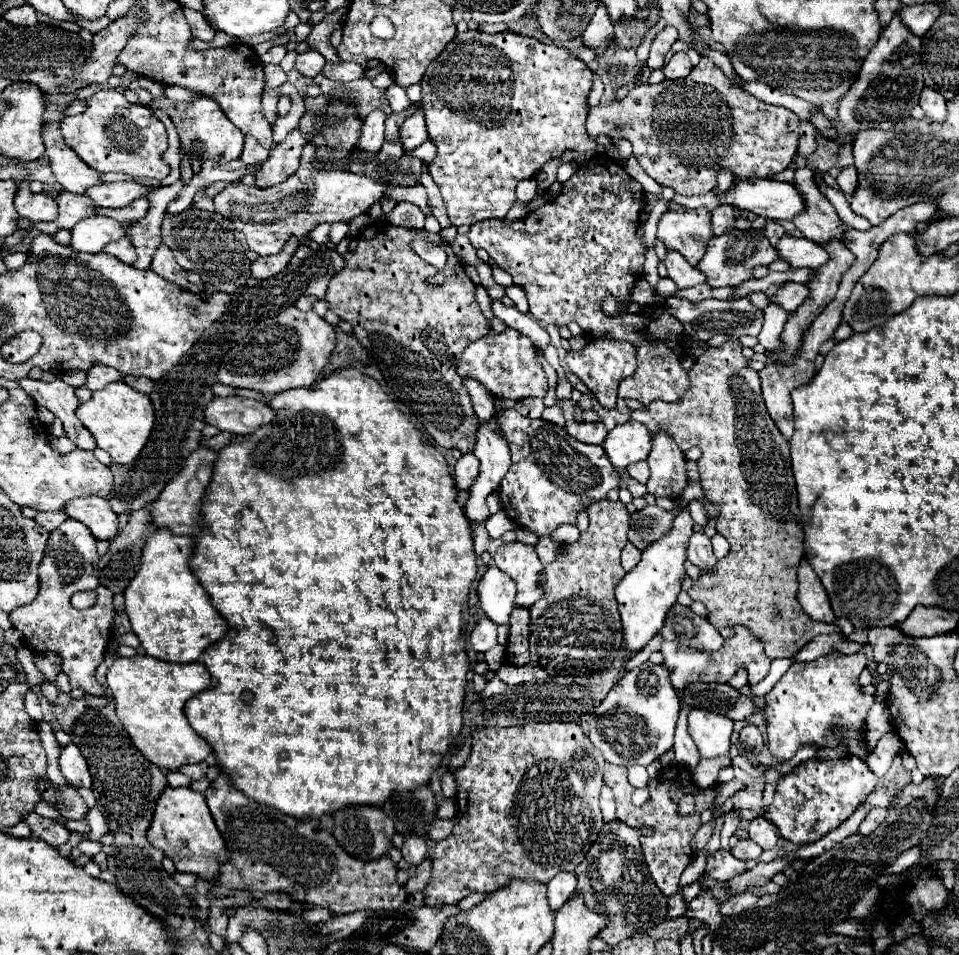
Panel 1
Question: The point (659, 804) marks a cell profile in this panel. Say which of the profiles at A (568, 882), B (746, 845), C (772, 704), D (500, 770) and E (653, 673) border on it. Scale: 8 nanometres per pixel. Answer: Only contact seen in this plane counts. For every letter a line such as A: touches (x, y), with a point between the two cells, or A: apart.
A: apart
B: apart
C: apart
D: touches (602, 773)
E: touches (617, 764)

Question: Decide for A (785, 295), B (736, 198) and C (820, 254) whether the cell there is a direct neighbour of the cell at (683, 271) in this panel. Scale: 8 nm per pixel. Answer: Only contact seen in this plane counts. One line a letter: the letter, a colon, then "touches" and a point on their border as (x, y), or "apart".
A: apart
B: apart
C: apart

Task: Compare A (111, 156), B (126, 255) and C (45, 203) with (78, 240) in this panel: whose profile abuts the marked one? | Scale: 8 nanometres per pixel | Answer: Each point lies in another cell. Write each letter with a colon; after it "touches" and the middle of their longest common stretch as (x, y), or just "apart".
A: apart
B: touches (112, 242)
C: apart

